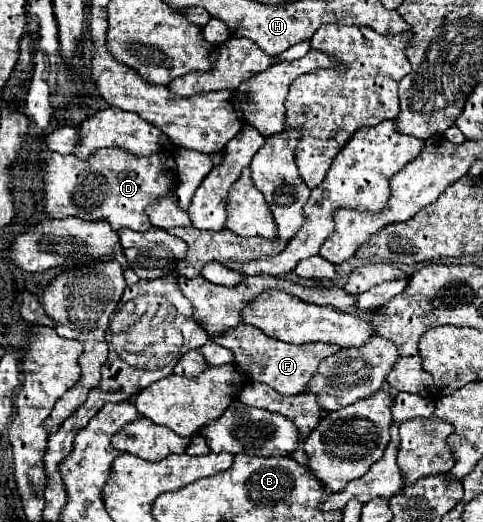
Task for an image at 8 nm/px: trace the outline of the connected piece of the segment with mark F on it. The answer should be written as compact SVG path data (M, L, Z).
M239 324L237 328L231 328L219 336L213 336L211 340L215 344L231 350L233 362L237 366L241 366L241 370L245 374L249 374L255 382L267 384L283 396L293 396L293 394L303 392L307 382L315 374L315 368L319 366L319 362L335 352L339 352L337 344L327 344L327 342L311 342L311 344L303 344L303 346L293 346L293 344L269 338L263 332L259 332L247 324Z

